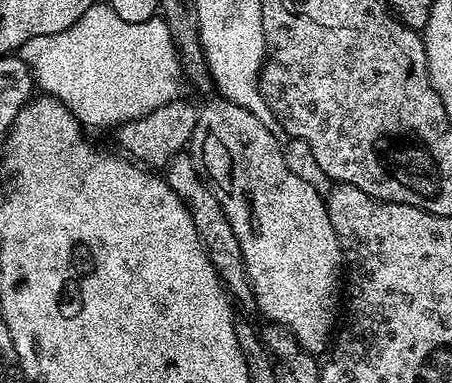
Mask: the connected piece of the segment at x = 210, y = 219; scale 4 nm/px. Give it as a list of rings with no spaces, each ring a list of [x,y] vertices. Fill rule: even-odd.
[[[190,152],[179,153],[166,165],[165,180],[168,187],[177,195],[177,199],[181,199],[181,203],[185,203],[185,207],[193,219],[193,227],[197,227],[197,235],[201,239],[213,267],[218,271],[219,279],[223,282],[228,294],[236,302],[239,300],[243,305],[254,306],[255,296],[245,271],[241,243],[237,243],[237,234],[229,224],[229,215],[225,215],[225,207],[221,207],[221,203],[217,203],[217,195],[213,195],[211,188],[203,182],[203,177],[197,171]]]

